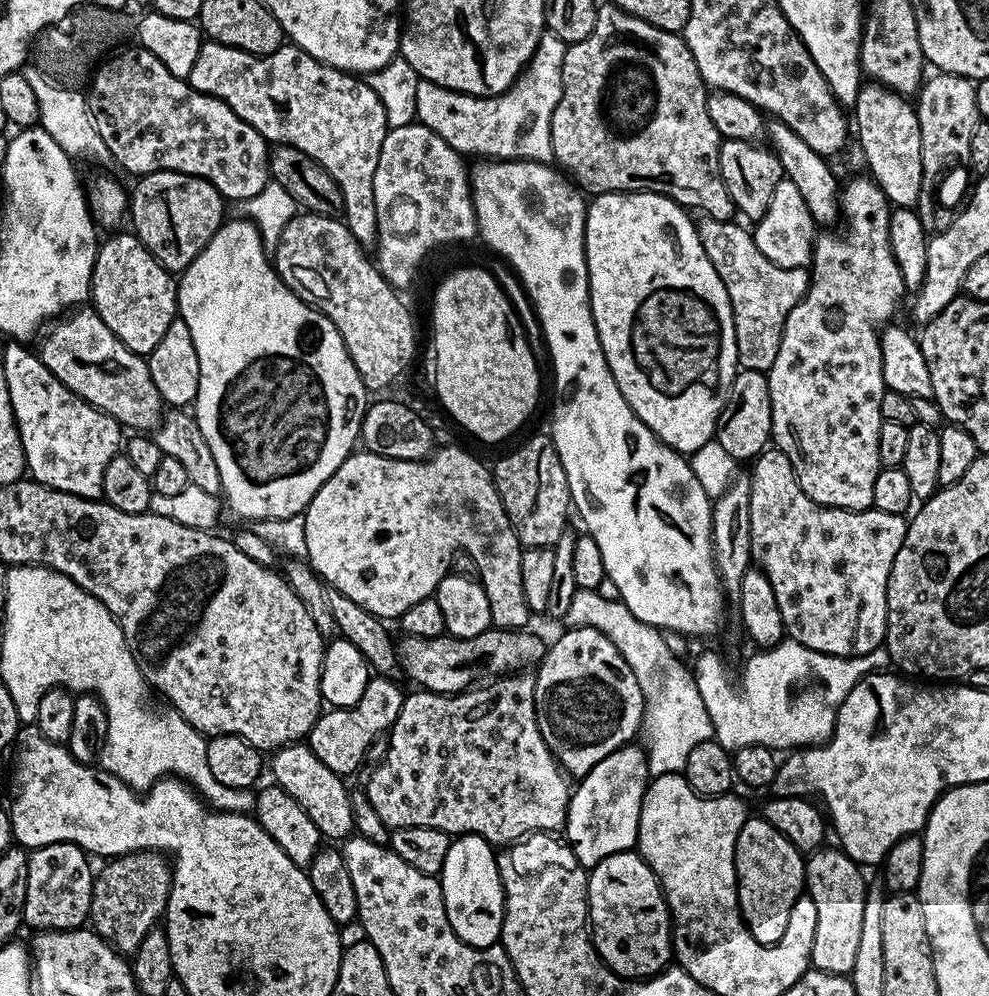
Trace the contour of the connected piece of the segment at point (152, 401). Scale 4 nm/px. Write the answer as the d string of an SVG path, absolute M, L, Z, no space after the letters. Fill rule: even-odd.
M81 307L57 319L47 331L43 333L38 355L58 382L98 410L113 416L125 429L154 430L160 425L162 401L154 378L150 378L147 359L131 352L95 310Z

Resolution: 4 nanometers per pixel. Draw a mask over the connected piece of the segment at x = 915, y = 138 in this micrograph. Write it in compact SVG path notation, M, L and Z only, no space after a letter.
M868 82L861 87L854 105L854 136L860 139L860 148L864 151L864 160L868 163L867 171L870 173L876 185L886 194L889 205L897 209L915 209L920 201L922 190L922 130L918 126L916 110L911 99L905 98L898 92L892 92L883 84Z

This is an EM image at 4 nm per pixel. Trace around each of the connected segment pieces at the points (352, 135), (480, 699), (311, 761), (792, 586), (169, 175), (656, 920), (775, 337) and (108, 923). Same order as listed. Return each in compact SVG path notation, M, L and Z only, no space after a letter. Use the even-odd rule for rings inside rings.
M213 40L201 43L198 50L198 58L194 61L194 70L190 70L190 74L186 77L189 84L194 90L206 92L209 96L216 96L222 102L226 102L234 110L234 114L238 114L238 118L242 118L246 122L250 122L250 126L254 126L254 130L258 130L258 134L262 134L265 140L273 145L289 144L298 150L302 150L302 154L306 154L310 158L314 158L314 162L318 162L330 174L330 178L334 178L334 182L338 182L338 186L342 190L342 198L344 199L344 211L342 219L348 225L350 234L354 234L354 238L359 244L365 246L375 245L376 242L376 211L374 210L374 170L378 170L378 154L382 142L386 138L389 126L387 124L386 110L383 108L383 102L378 98L378 94L374 92L367 79L361 78L356 74L343 72L340 68L331 68L329 64L324 64L320 60L314 59L310 54L306 54L306 50L296 47L295 44L285 43L276 52L272 52L269 56L255 56L249 52L243 52L237 48L231 48L225 44L219 44Z
M505 674L488 682L485 688L473 686L467 692L449 694L447 692L425 692L423 690L409 691L402 702L402 710L398 710L398 718L392 723L387 733L388 749L380 760L380 765L368 776L366 791L370 798L370 806L374 806L378 818L386 822L389 830L405 828L406 826L430 826L434 830L442 830L449 834L467 834L481 836L493 846L507 846L524 839L533 830L537 832L559 833L568 821L568 799L572 796L569 777L563 768L556 763L555 756L546 746L542 734L538 730L536 717L536 678L532 674Z
M297 742L286 744L283 748L276 749L270 756L270 772L275 787L286 790L306 814L310 814L310 822L318 826L321 837L328 842L343 842L353 835L354 832L354 814L350 806L352 792L347 788L345 777L340 776L330 766L324 765L318 754L310 750L307 743Z
M772 446L760 453L751 465L750 475L750 546L755 567L761 570L773 587L774 596L777 598L778 609L781 610L782 622L787 639L797 640L815 652L830 654L831 656L865 656L870 650L881 647L888 625L888 603L886 590L890 578L890 566L894 566L894 554L898 554L898 546L902 546L902 538L906 538L908 520L898 514L886 514L877 508L863 508L860 512L847 512L844 508L827 508L814 502L798 486L798 478L794 474L794 466L790 466L790 458L782 454L779 448Z
M145 172L137 180L130 188L131 231L167 272L185 272L225 223L224 197L210 182L181 172Z
M639 851L610 854L610 858L602 858L602 862L598 862L598 866L588 872L588 918L592 945L604 963L618 975L647 978L669 967L674 956L672 915L668 913L668 904L664 901L664 892L660 889L658 878L641 858Z
M704 216L701 221L696 224L696 233L702 242L702 250L706 250L706 258L714 262L714 270L718 270L718 278L722 278L722 286L726 286L730 298L739 367L766 374L778 355L786 314L790 314L806 294L810 283L809 269L783 268L770 262L770 258L758 250L755 235L749 229L747 232L743 223L715 220L712 216Z
M156 850L128 852L109 859L92 881L91 927L121 954L134 954L142 946L142 938L157 927L156 920L165 915L172 889L172 864L164 861Z

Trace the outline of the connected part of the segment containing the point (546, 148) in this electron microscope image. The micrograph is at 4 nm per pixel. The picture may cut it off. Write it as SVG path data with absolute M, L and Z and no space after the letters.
M545 31L540 35L538 46L534 50L534 54L530 58L530 62L525 66L519 78L510 85L502 94L497 96L467 96L464 92L452 92L449 88L438 86L429 80L421 80L418 82L417 90L417 108L415 119L419 123L425 124L430 130L434 130L434 134L438 134L438 138L442 138L447 144L452 147L455 152L459 152L465 158L487 158L490 160L536 160L540 164L549 163L553 159L552 155L552 119L554 118L554 110L558 106L558 98L562 98L562 62L566 58L566 50L568 45L565 44L562 38L558 38L558 34Z

